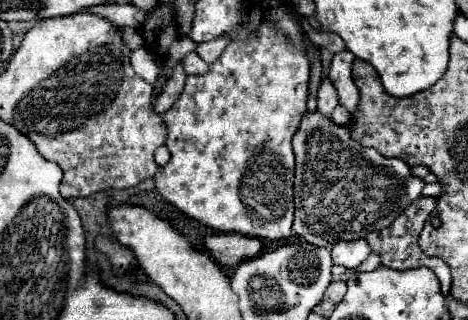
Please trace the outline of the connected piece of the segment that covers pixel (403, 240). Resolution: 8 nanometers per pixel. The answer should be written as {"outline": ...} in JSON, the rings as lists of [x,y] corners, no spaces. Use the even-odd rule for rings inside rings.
{"outline":[[[419,198],[415,200],[405,212],[401,212],[401,216],[397,216],[393,220],[393,224],[389,224],[387,228],[379,230],[379,232],[371,232],[365,240],[369,242],[371,250],[375,254],[381,256],[381,266],[385,268],[391,268],[391,270],[413,270],[413,268],[421,268],[421,266],[427,266],[435,272],[435,276],[439,278],[441,282],[441,290],[443,294],[447,296],[447,300],[451,300],[451,294],[449,294],[449,288],[451,288],[451,272],[449,272],[449,266],[443,262],[443,260],[437,260],[437,258],[431,258],[431,256],[425,256],[417,244],[417,238],[419,238],[419,232],[423,228],[423,224],[427,222],[427,218],[431,216],[435,208],[435,198]]]}

